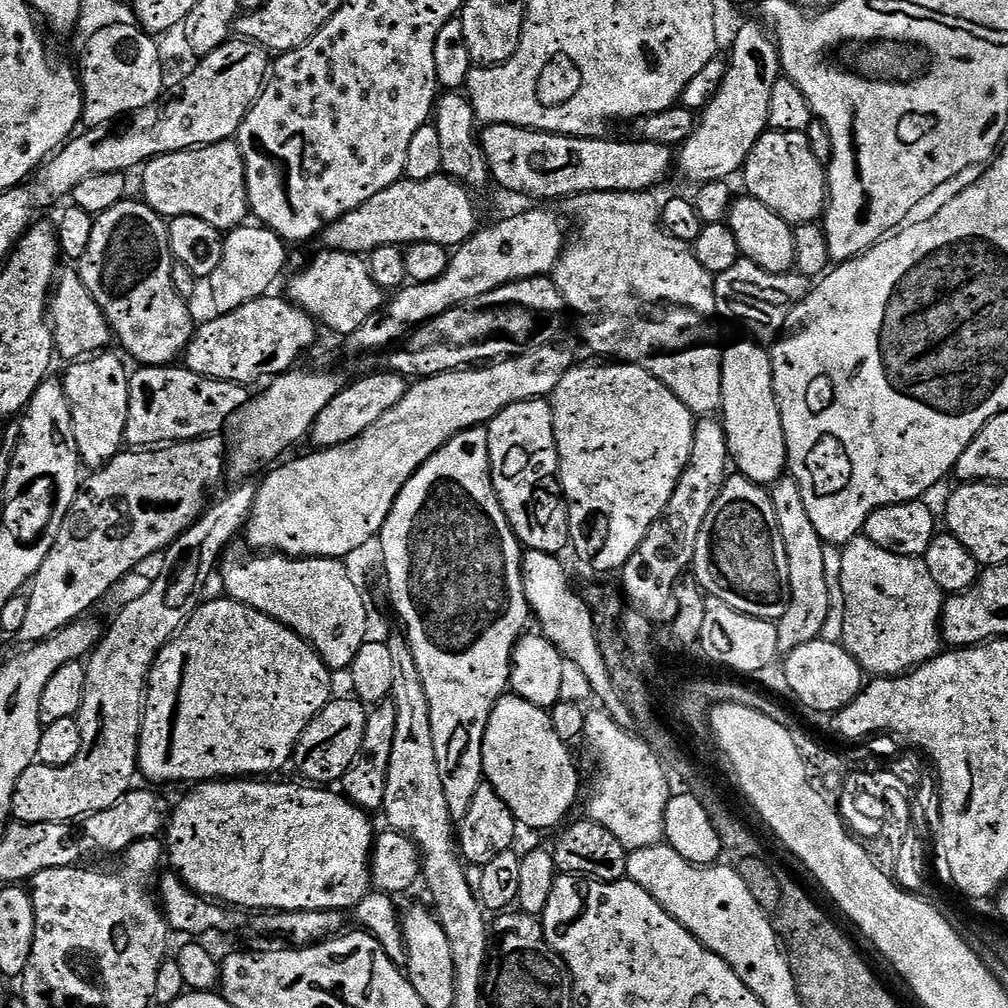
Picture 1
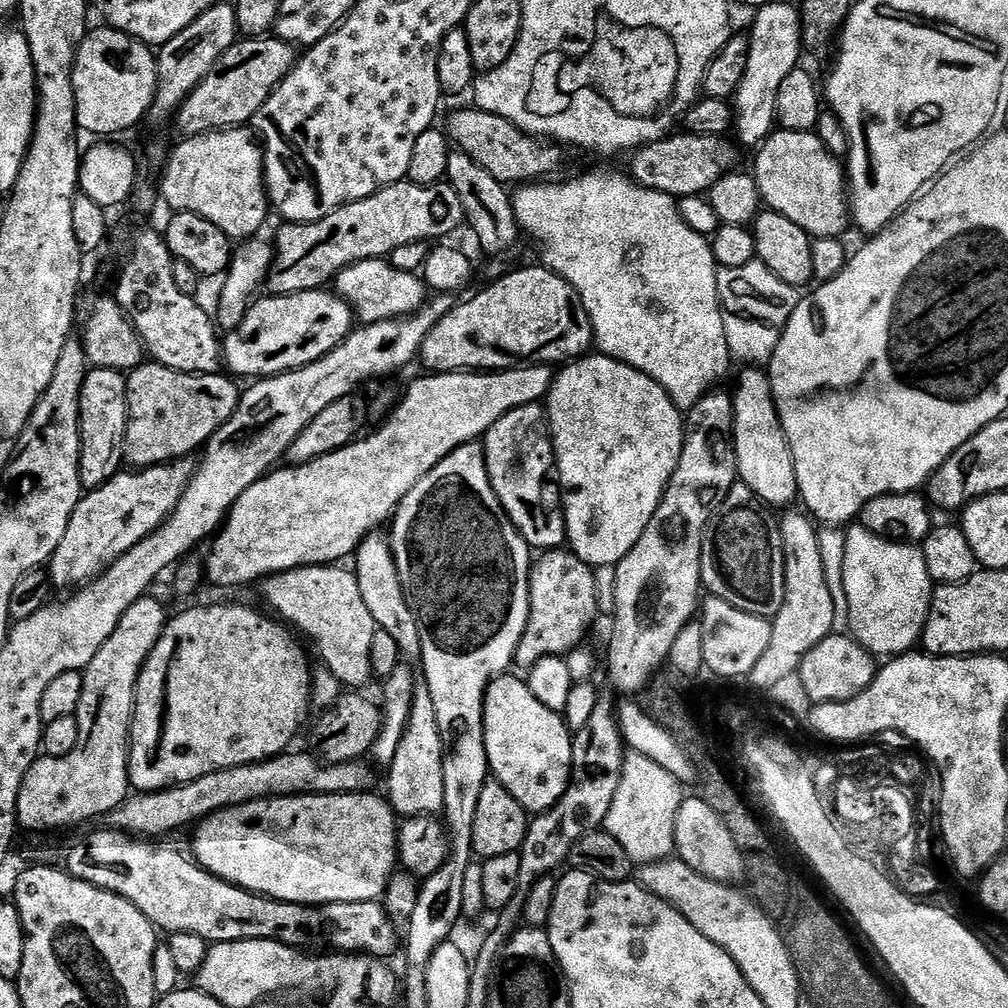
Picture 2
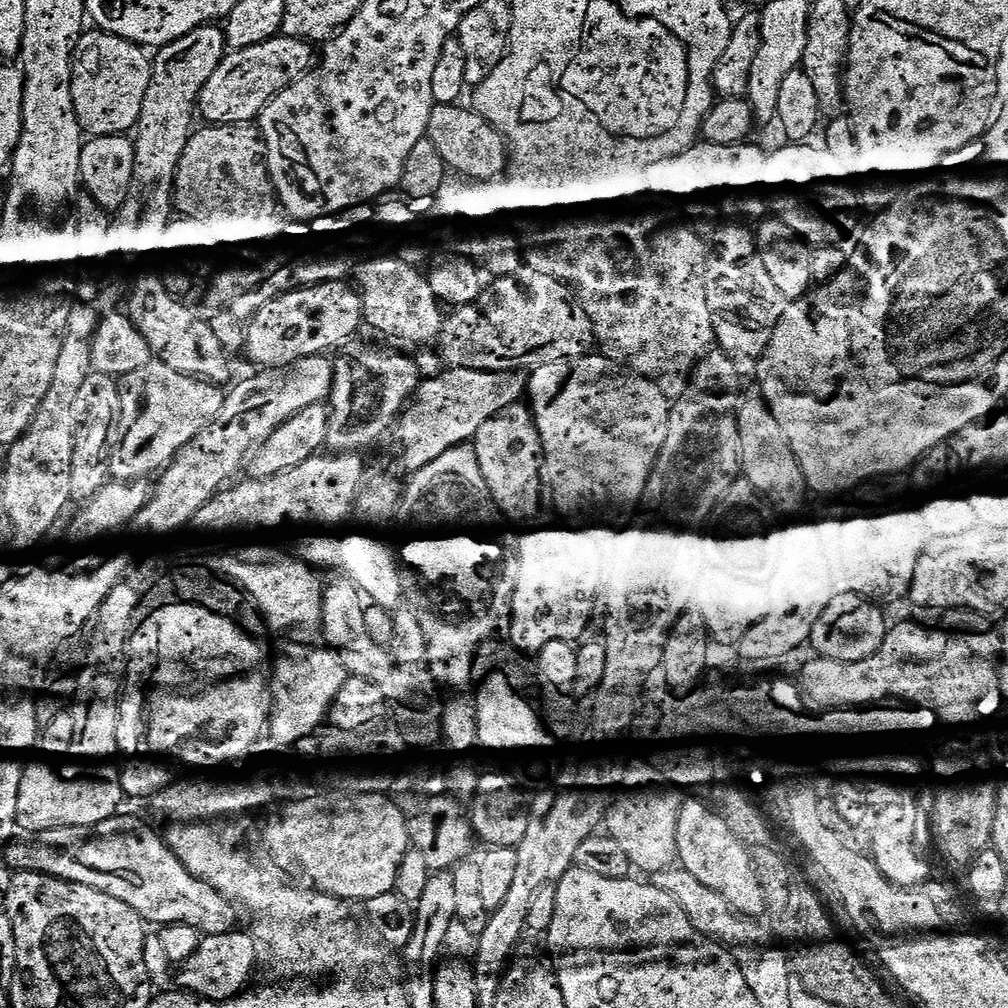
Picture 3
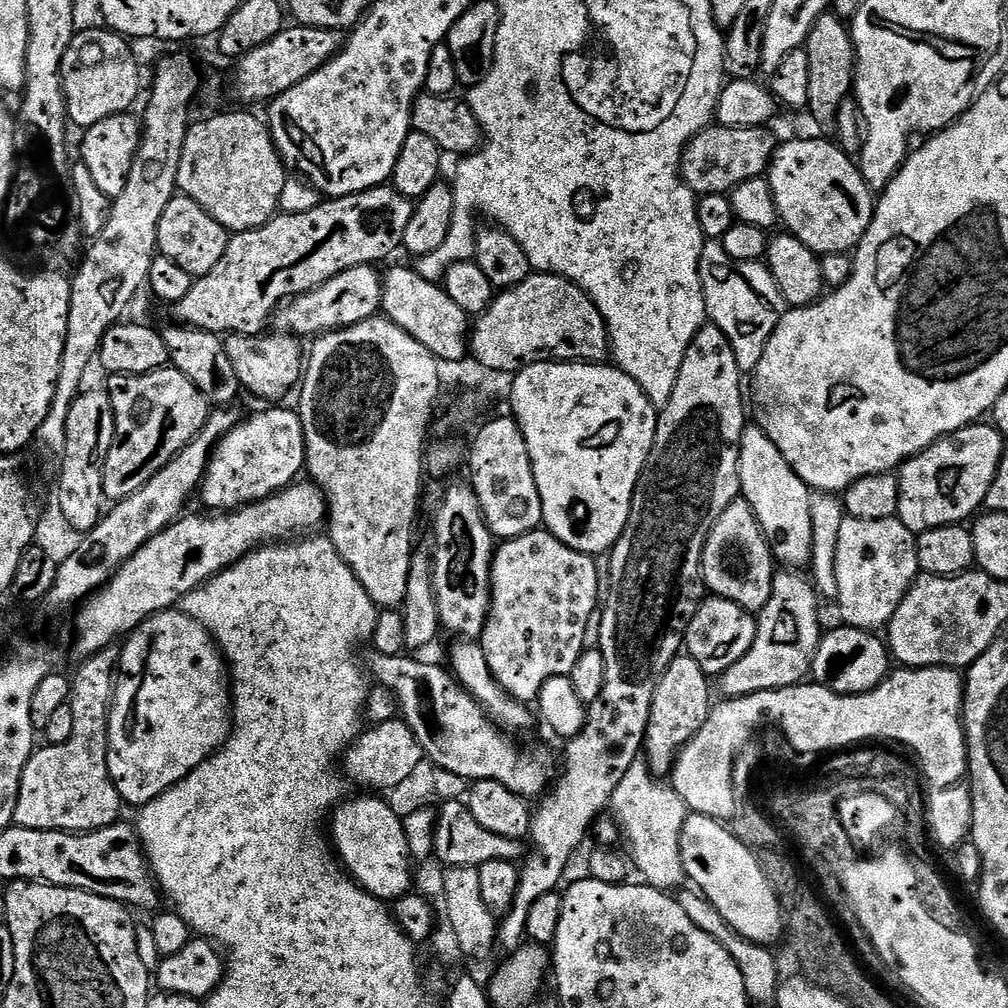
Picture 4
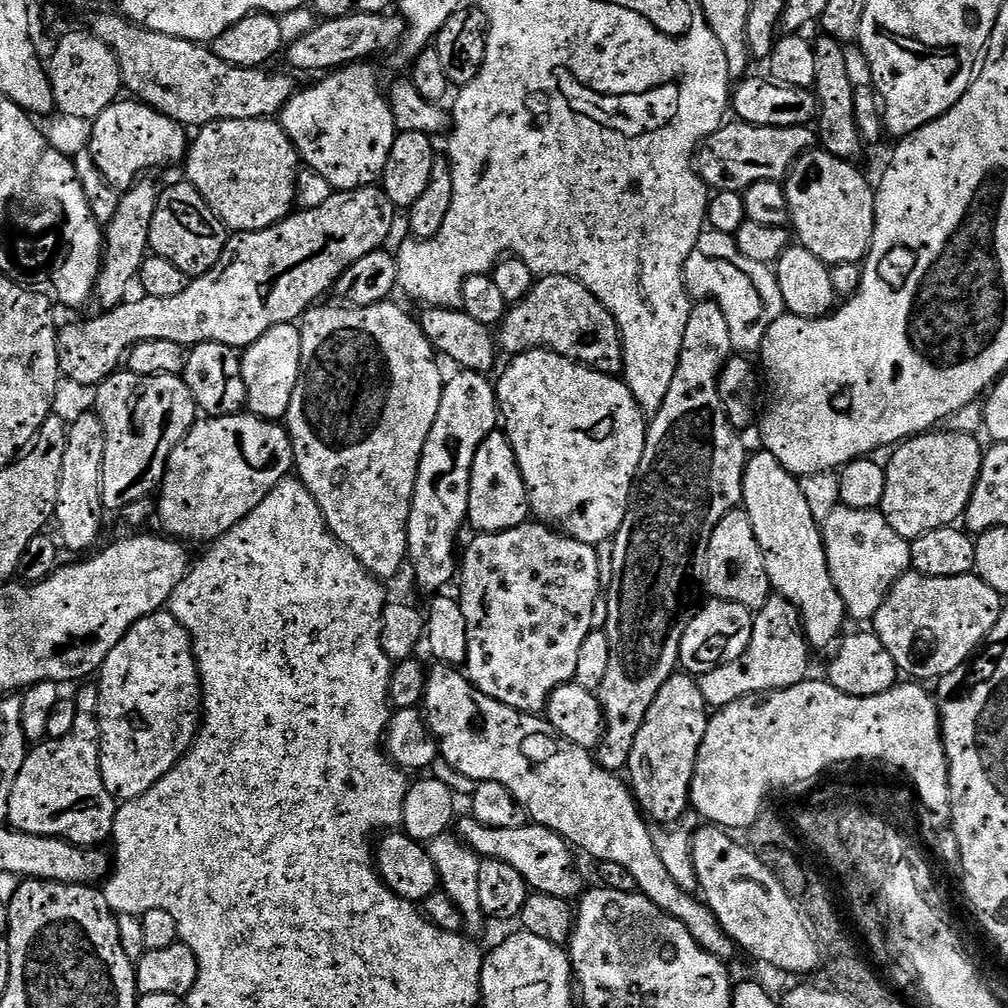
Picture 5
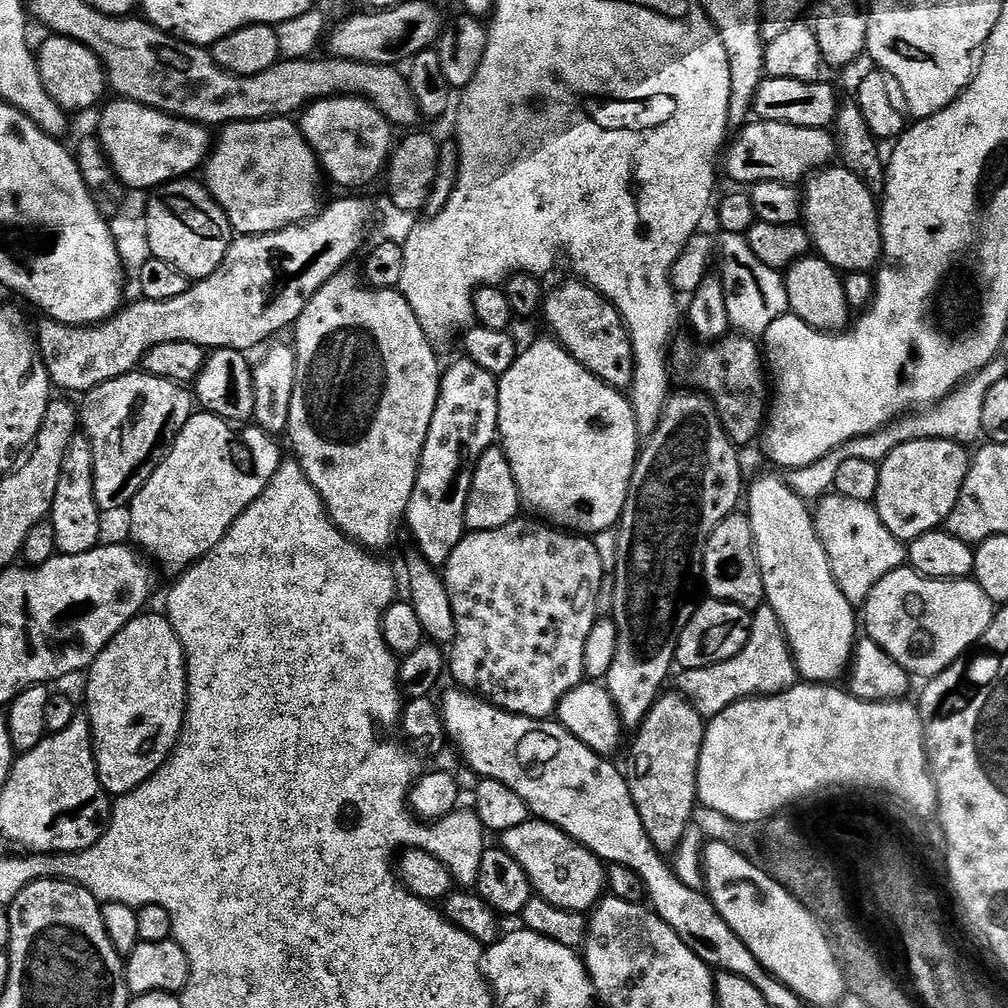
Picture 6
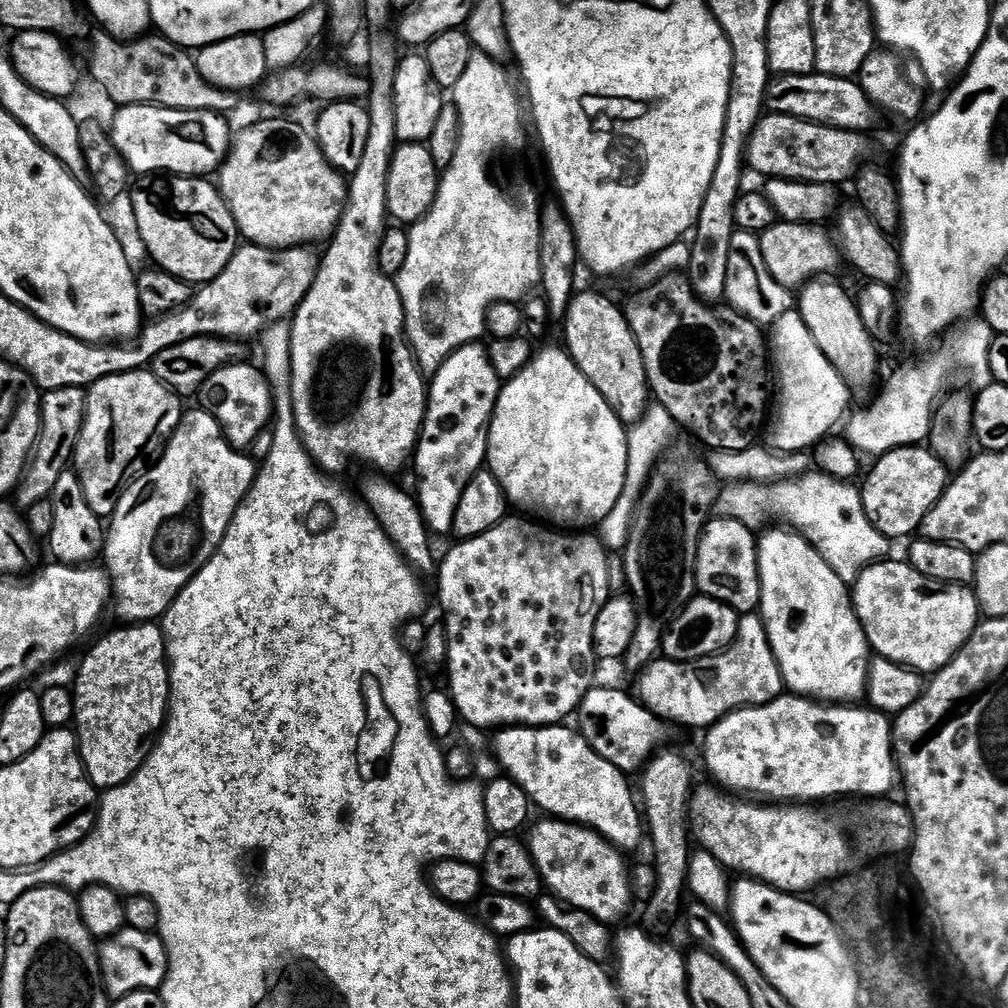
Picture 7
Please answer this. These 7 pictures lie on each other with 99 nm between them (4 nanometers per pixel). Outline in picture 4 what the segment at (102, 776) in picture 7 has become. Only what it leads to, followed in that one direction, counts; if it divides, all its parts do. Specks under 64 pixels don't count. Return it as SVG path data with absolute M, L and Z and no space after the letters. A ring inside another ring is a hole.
M182 610L155 612L147 620L142 621L123 641L123 644L124 649L121 647L118 652L116 692L112 695L112 709L108 715L108 773L125 805L143 806L161 796L166 789L173 788L179 780L186 778L186 774L202 766L202 762L209 760L224 747L234 723L234 696L230 691L230 676L226 671L226 661L220 649L216 647L212 635L197 620L190 618Z

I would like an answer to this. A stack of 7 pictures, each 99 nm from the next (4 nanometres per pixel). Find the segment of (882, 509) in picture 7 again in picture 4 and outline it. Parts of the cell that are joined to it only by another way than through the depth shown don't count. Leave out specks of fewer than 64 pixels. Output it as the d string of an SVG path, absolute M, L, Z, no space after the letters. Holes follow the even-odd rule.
M988 422L968 424L934 441L926 450L911 456L900 465L900 493L895 515L914 534L947 524L963 525L971 521L984 508L986 494L1006 455L1004 444L1005 437Z

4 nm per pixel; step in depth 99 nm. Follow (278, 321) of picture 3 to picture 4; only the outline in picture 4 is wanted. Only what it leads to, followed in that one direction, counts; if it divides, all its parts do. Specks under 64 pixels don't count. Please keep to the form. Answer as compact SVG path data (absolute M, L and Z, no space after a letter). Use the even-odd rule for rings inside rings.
M363 264L330 278L313 292L295 297L279 313L279 331L297 338L315 338L325 332L337 332L340 328L349 328L363 320L373 319L381 311L384 299L384 282L381 273L376 271L373 265Z

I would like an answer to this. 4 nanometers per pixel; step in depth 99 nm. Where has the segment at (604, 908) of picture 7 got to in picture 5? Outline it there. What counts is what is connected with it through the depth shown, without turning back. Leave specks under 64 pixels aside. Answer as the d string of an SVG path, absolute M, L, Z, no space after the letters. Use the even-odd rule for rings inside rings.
M465 816L462 820L460 818L456 830L457 828L459 834L466 839L464 842L467 847L483 859L500 860L514 867L518 874L522 874L532 892L550 894L567 901L581 895L580 876L572 869L573 849L557 832L531 822L513 829L484 827L471 816Z

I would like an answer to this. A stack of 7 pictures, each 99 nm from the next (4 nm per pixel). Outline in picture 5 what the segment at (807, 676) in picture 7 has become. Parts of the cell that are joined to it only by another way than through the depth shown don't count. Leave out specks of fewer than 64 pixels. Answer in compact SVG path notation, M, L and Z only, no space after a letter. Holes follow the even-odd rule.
M757 452L757 456L747 457L744 466L742 507L754 526L772 592L783 596L798 613L809 645L824 648L841 635L840 627L846 621L844 603L830 578L824 533L800 489L800 480L787 472L774 454Z

